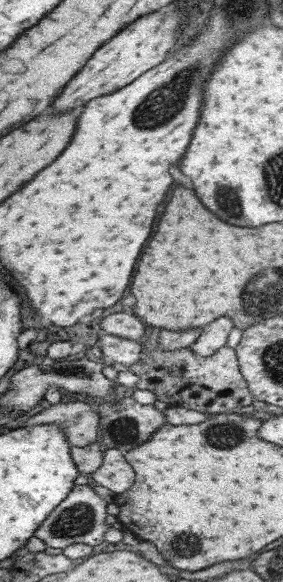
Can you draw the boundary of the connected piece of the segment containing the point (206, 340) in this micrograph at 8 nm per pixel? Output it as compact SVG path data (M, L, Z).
M221 316L221 320L215 320L213 324L208 324L208 326L209 328L202 328L201 336L192 346L192 349L202 357L211 356L213 353L219 352L220 348L225 347L227 338L229 338L229 334L236 327L236 324L231 318Z

